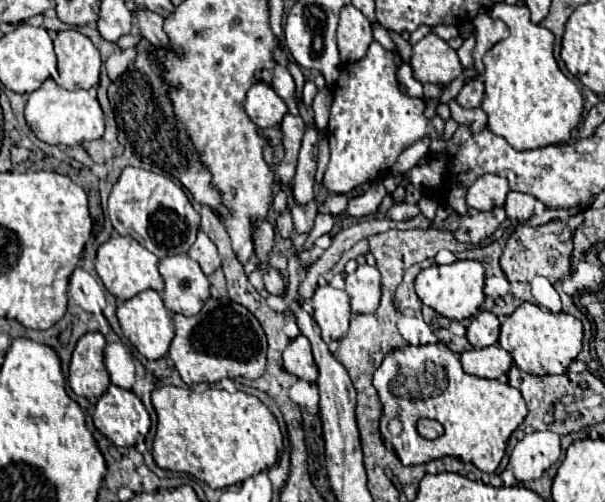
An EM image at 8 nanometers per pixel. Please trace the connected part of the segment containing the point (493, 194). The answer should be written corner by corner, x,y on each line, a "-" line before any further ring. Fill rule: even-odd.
499,175
479,177
467,191
469,207
477,211
491,211
493,207
503,207
509,193
509,185

